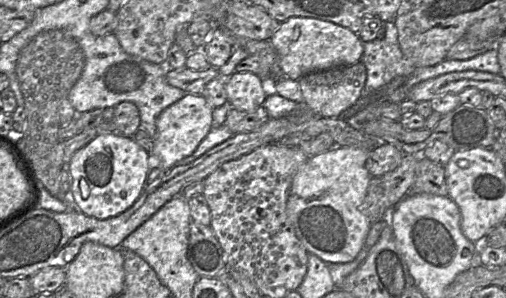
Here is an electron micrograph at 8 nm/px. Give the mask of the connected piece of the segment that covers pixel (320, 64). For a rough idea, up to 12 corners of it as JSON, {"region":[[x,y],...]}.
{"region":[[288,18],[269,41],[282,75],[355,64],[358,33]]}

